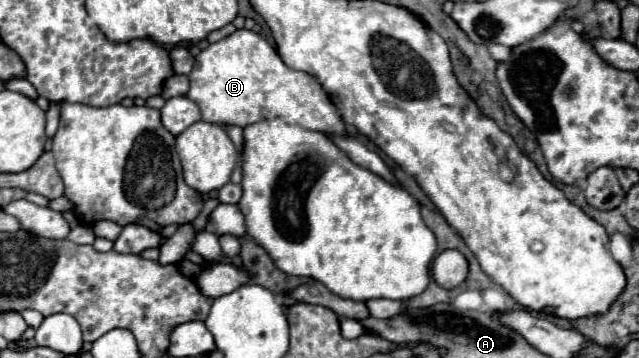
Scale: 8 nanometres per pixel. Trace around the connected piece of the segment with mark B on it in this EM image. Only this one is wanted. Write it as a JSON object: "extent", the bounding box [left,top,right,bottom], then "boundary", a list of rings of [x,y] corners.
{"extent":[187,29,347,133],"boundary":[[[237,29],[233,35],[203,49],[195,57],[189,81],[191,89],[187,97],[199,105],[203,121],[209,123],[243,127],[251,121],[281,117],[307,131],[347,133],[343,119],[321,85],[311,75],[289,69],[279,59],[275,47],[255,31]]]}

